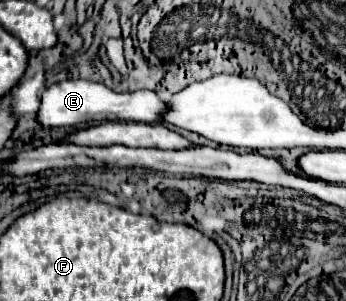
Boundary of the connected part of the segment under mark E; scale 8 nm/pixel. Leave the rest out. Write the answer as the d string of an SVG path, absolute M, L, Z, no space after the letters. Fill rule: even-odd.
M66 79L50 85L42 97L36 111L36 121L42 127L72 127L88 121L140 121L140 123L160 123L160 111L164 111L164 101L152 91L132 91L116 93L102 83L88 79Z

